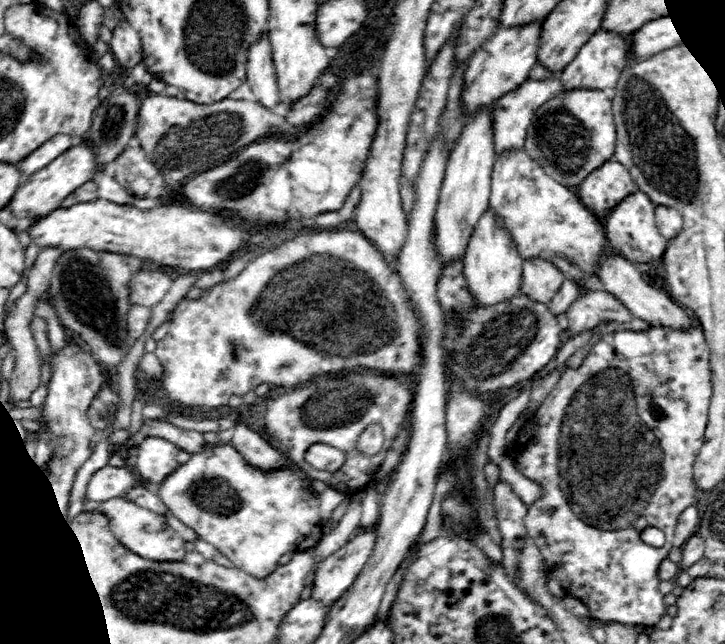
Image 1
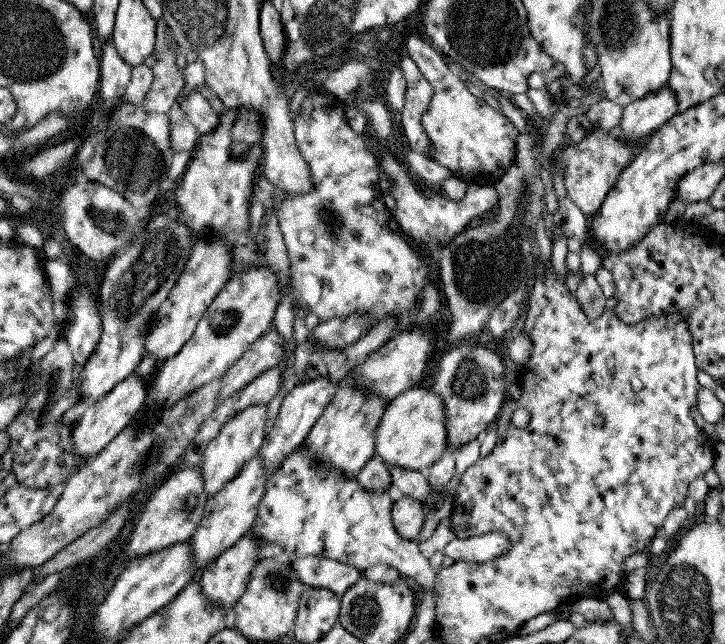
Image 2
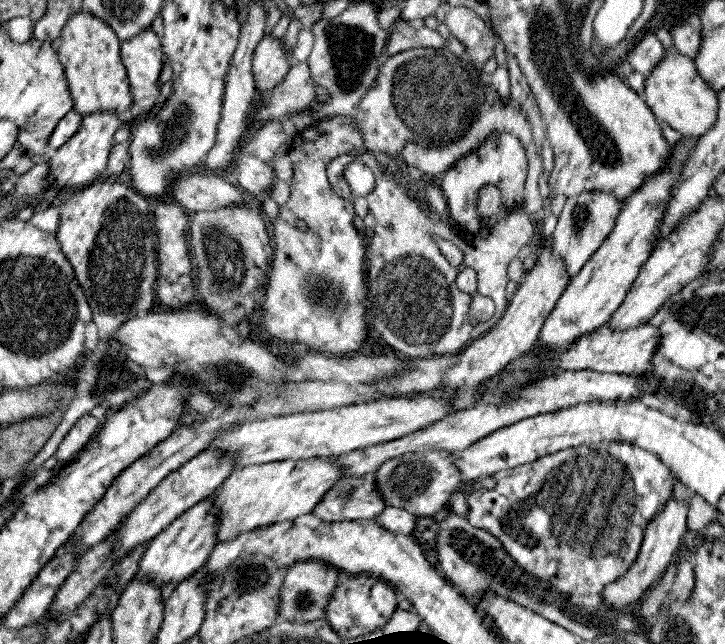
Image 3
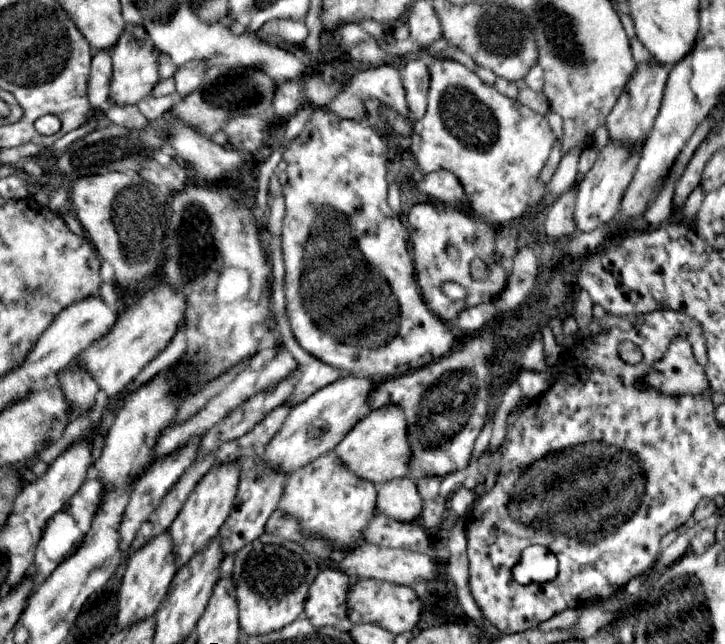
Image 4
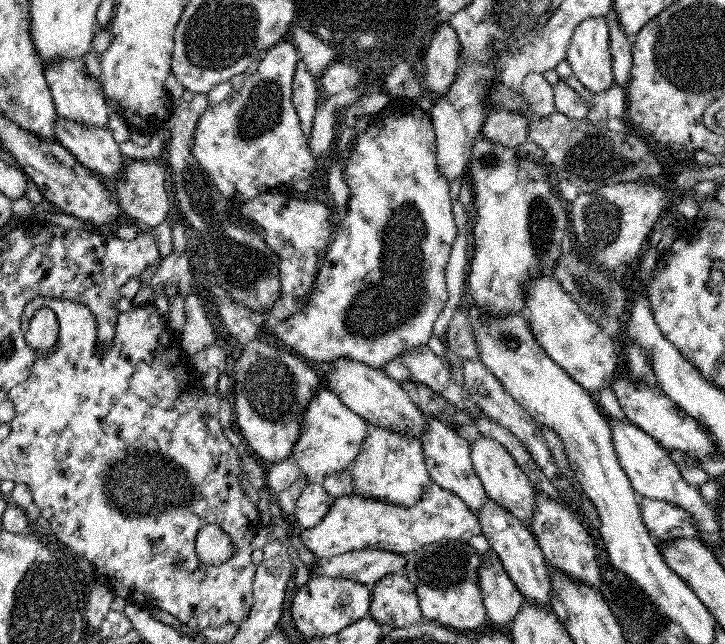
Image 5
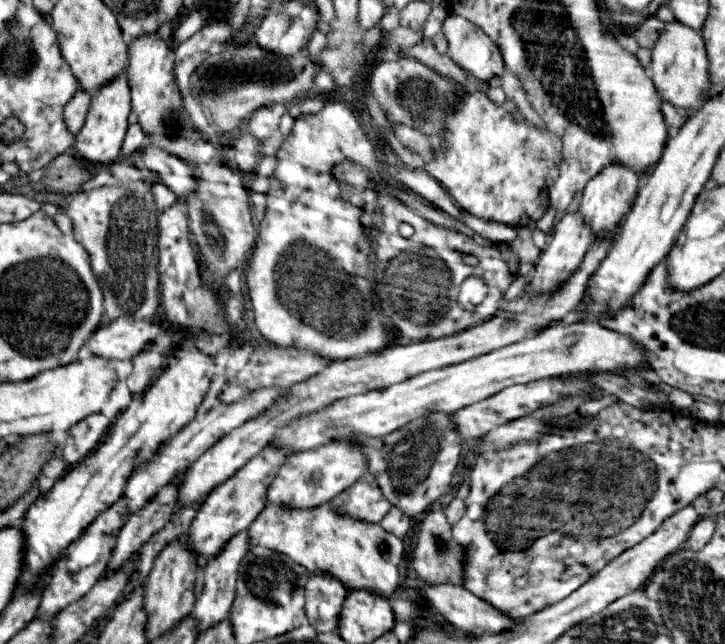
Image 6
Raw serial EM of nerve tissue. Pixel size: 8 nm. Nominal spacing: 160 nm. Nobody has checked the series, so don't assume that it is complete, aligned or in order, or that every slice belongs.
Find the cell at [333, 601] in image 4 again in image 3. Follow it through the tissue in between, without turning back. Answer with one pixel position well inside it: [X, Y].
[307, 586]

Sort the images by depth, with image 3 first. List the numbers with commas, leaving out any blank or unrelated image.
3, 6, 1, 4, 5, 2

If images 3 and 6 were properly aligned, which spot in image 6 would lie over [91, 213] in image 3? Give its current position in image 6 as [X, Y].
[106, 211]

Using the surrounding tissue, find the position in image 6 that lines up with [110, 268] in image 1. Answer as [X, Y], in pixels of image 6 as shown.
[211, 112]

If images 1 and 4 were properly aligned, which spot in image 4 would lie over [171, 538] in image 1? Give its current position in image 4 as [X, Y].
[497, 64]

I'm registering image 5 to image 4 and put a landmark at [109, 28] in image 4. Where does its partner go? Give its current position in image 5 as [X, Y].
[619, 32]

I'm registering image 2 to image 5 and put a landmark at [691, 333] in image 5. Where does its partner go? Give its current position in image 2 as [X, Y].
[40, 326]

